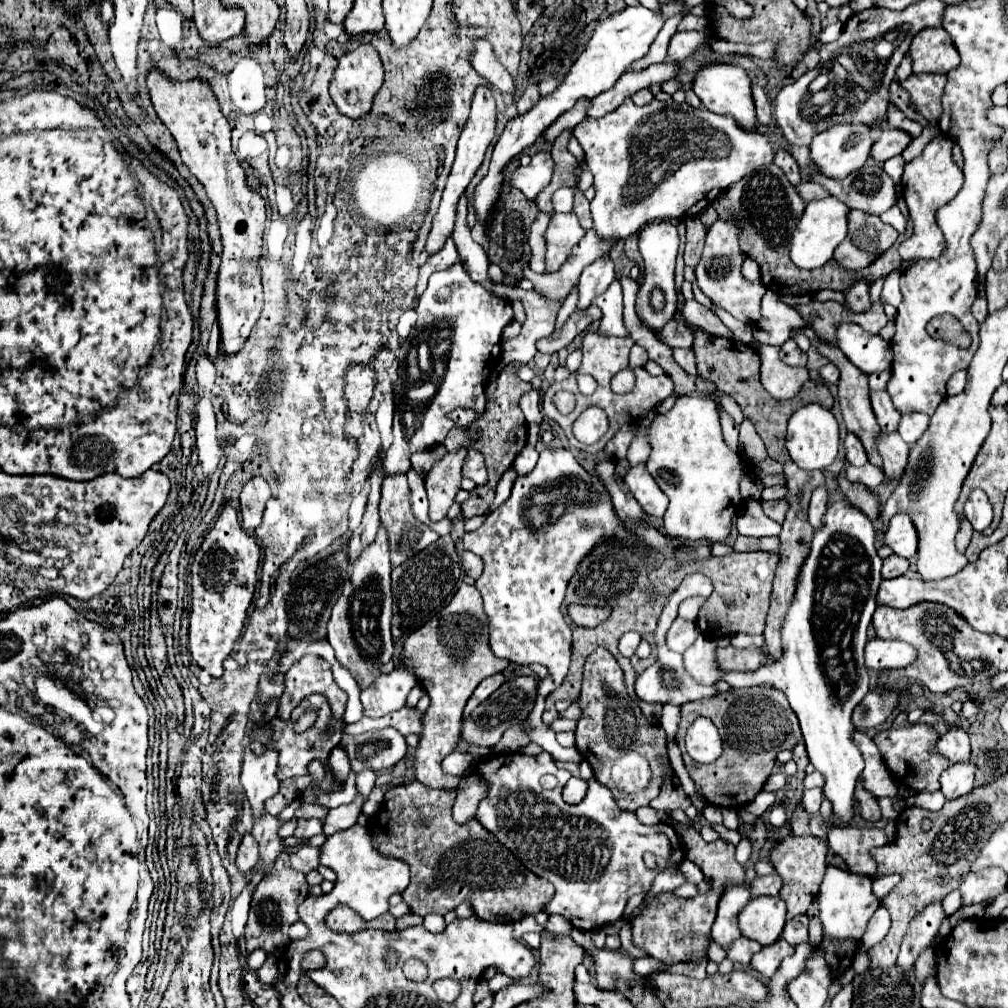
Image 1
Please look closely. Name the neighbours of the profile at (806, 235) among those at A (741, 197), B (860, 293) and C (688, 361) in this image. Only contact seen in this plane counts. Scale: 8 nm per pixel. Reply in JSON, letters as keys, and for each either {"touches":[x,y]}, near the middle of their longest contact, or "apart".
{"A":{"touches":[789,248]},"B":"apart","C":"apart"}

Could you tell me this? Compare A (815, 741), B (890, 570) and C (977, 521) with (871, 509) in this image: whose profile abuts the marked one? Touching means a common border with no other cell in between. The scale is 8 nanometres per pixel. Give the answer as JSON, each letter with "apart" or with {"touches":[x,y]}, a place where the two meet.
{"A":{"touches":[859,509]},"B":"apart","C":"apart"}

